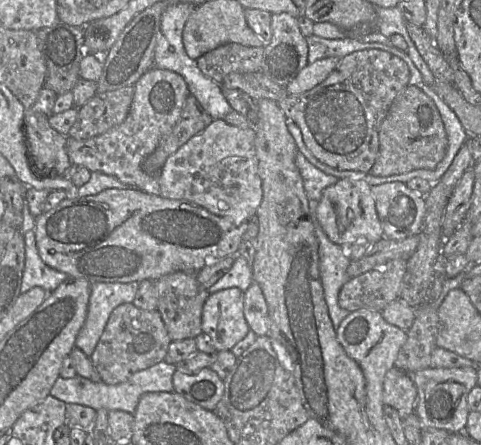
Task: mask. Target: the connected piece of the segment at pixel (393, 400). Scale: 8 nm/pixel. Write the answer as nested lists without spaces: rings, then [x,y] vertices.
[[[398,368],[390,369],[384,378],[383,403],[391,406],[402,419],[415,412],[418,391],[412,374]]]

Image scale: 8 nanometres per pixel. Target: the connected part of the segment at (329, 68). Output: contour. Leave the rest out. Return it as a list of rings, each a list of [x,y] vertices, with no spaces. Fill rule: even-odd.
[[[328,57],[306,65],[285,87],[286,94],[296,95],[314,88],[329,76],[340,60],[338,57]]]

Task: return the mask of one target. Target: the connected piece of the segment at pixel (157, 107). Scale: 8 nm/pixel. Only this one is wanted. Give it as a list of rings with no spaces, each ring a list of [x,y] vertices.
[[[151,68],[134,84],[134,97],[126,119],[118,126],[93,138],[76,140],[67,136],[67,153],[71,163],[77,167],[86,167],[91,172],[102,172],[114,176],[129,188],[137,188],[149,194],[160,195],[158,176],[151,176],[142,169],[142,162],[152,154],[161,140],[171,132],[182,113],[190,91],[183,77],[166,69]]]

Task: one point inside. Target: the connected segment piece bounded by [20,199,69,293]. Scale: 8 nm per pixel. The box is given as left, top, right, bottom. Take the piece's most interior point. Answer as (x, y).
(36, 273)

